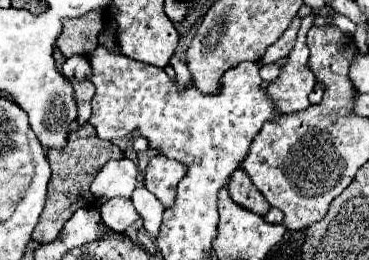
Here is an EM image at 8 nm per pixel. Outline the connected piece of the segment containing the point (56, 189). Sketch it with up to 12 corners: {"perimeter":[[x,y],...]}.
{"perimeter":[[90,124],[48,152],[52,178],[32,238],[52,242],[78,208],[90,184],[124,152]]}

